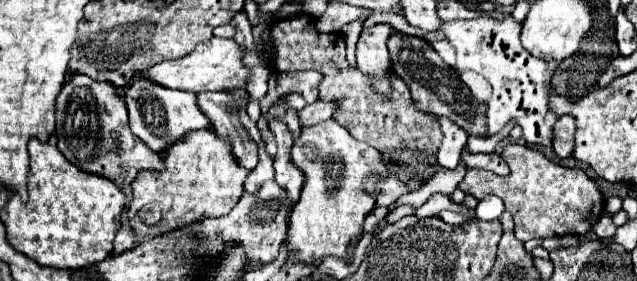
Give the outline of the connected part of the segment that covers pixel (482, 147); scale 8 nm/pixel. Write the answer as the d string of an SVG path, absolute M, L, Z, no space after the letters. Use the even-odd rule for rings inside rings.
M509 122L502 132L487 138L469 136L467 140L467 148L471 153L492 153L495 151L497 144L507 137L510 131L514 128L515 123Z

